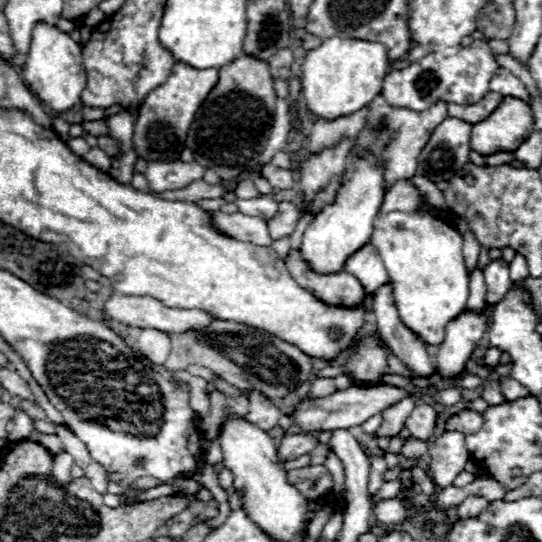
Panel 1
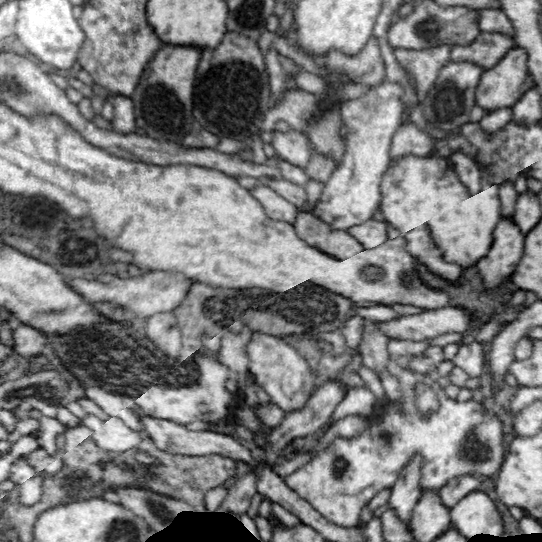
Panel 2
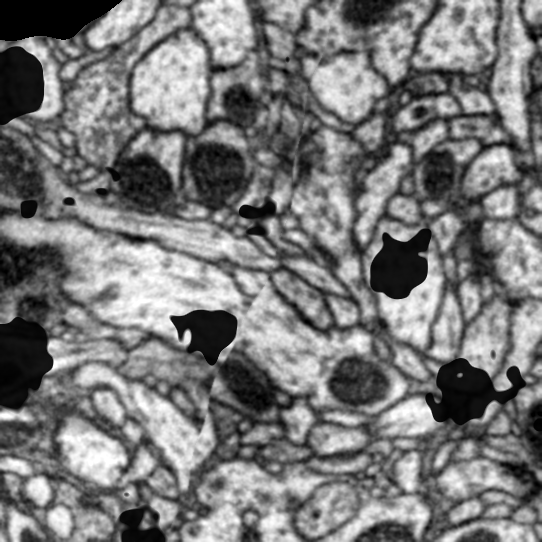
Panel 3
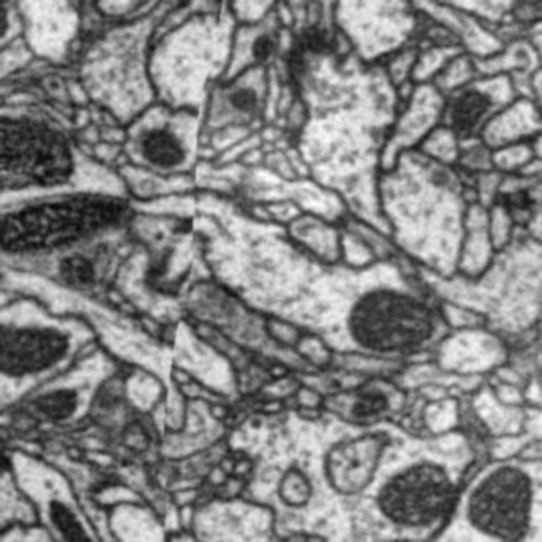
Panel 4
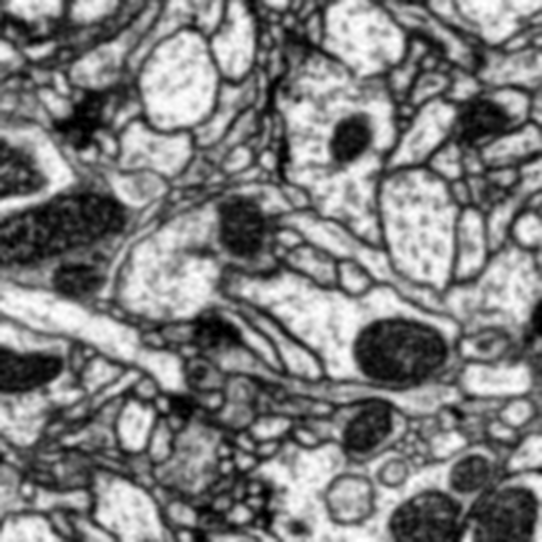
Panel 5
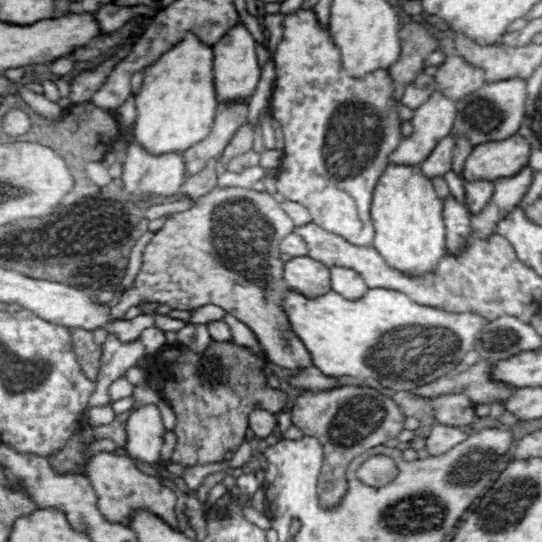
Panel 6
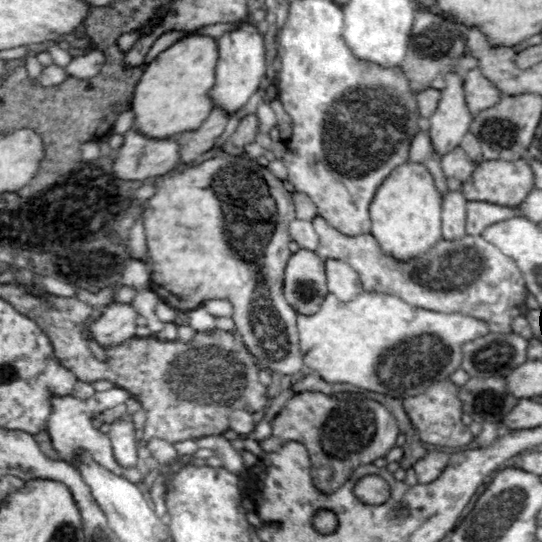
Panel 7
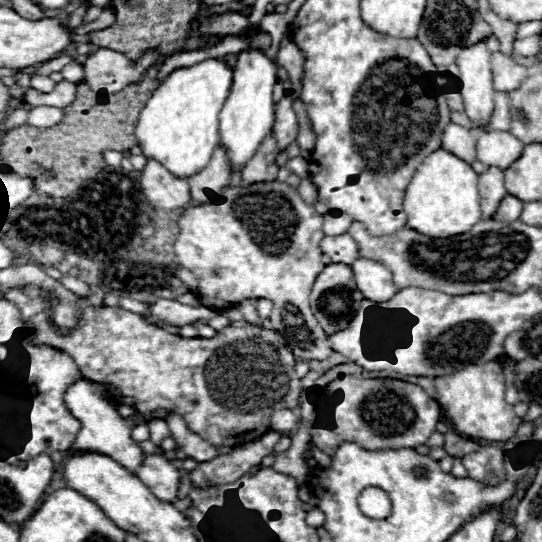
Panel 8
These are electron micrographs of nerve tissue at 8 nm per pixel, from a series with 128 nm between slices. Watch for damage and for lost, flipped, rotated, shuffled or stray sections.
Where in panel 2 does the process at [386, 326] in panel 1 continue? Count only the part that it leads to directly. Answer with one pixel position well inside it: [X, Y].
[420, 245]

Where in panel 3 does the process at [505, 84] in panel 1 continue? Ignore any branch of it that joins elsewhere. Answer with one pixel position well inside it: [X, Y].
[474, 102]

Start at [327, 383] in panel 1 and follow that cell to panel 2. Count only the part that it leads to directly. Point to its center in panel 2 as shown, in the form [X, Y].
[353, 330]

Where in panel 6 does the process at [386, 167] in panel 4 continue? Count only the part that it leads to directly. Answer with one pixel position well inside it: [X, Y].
[433, 121]

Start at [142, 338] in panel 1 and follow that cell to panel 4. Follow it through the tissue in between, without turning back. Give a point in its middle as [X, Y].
[143, 391]

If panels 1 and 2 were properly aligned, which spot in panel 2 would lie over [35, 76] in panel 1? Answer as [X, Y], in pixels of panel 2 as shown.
[37, 44]

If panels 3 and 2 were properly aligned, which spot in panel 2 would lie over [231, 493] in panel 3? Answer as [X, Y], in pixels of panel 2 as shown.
[327, 418]

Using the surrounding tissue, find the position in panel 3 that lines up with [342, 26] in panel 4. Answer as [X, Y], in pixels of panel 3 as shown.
[325, 82]

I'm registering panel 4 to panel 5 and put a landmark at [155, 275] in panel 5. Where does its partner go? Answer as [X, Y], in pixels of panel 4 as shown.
[158, 274]

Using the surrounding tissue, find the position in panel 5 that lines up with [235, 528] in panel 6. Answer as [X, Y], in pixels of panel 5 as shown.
[231, 536]

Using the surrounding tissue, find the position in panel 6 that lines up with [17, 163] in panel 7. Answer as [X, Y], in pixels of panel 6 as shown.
[30, 185]

